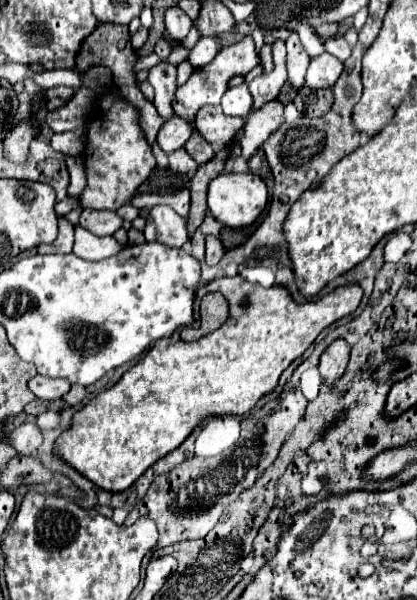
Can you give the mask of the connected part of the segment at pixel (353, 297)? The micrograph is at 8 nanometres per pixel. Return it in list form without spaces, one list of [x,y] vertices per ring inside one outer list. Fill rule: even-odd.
[[[240,276],[214,280],[214,290],[230,304],[230,316],[222,328],[196,342],[182,342],[178,334],[158,340],[136,362],[136,366],[124,372],[118,384],[110,390],[102,390],[82,410],[78,410],[66,432],[62,432],[56,440],[54,454],[98,488],[108,492],[128,490],[154,462],[178,448],[200,424],[200,420],[208,416],[240,416],[250,412],[264,394],[276,388],[280,374],[306,352],[316,336],[326,326],[354,312],[362,298],[362,290],[358,286],[340,286],[316,302],[296,304],[284,288],[262,288],[242,280]]]

